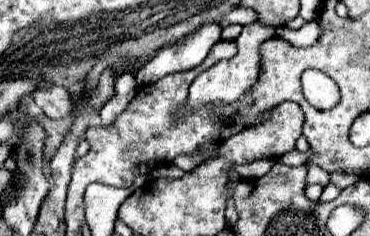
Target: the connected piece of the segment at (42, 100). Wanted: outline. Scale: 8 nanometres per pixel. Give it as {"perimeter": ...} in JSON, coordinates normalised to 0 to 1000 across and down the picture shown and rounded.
{"perimeter":[[[108,352],[103,377],[86,394],[86,419],[135,504],[173,504],[195,479],[195,411],[184,377],[141,360],[141,352]]]}

